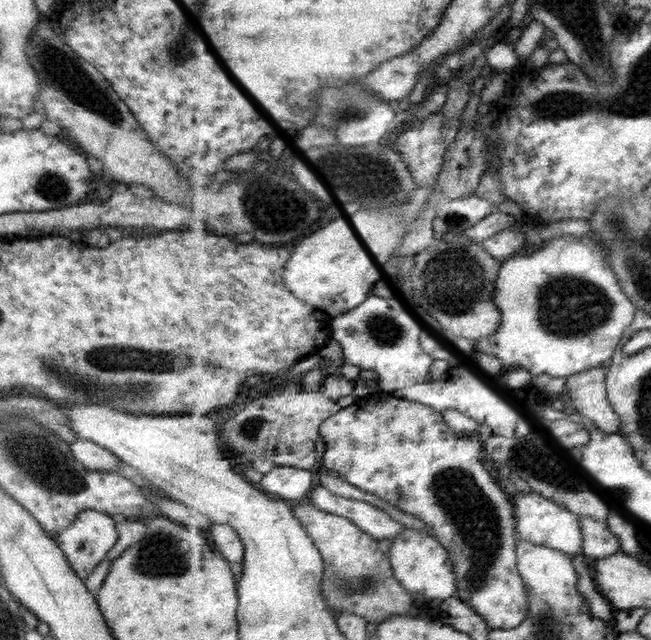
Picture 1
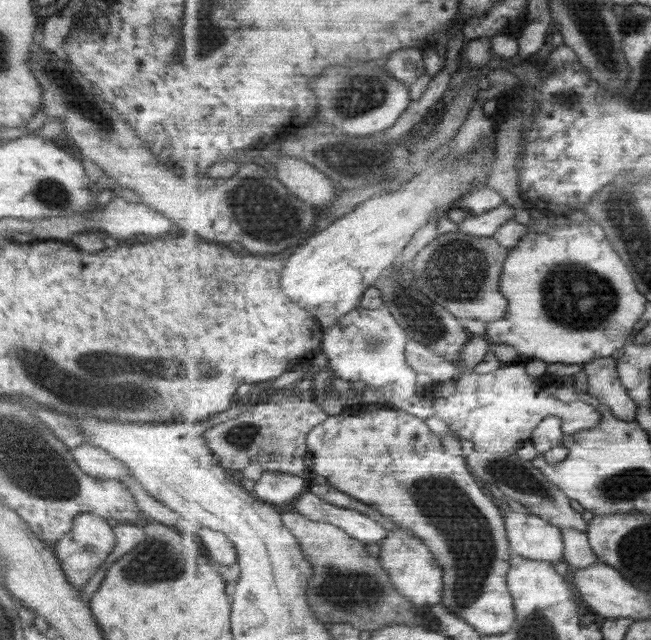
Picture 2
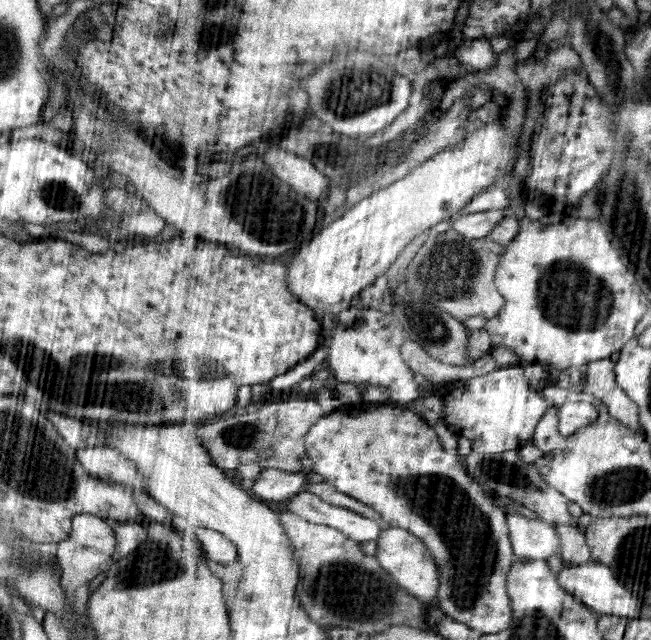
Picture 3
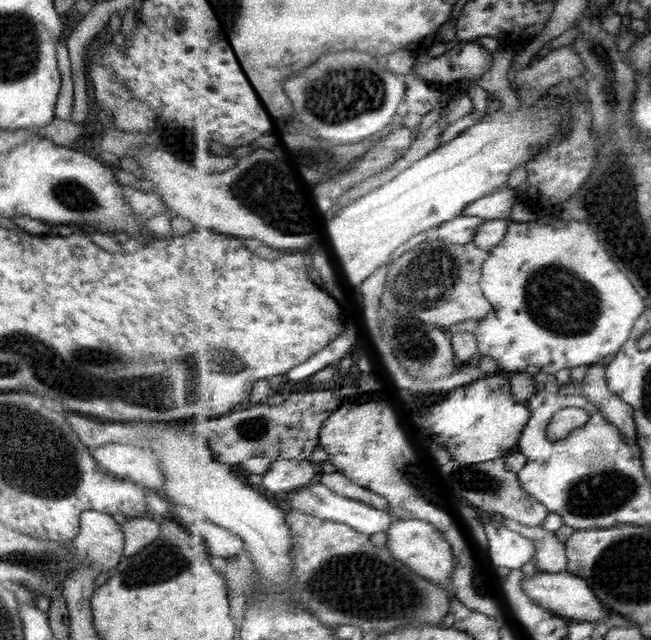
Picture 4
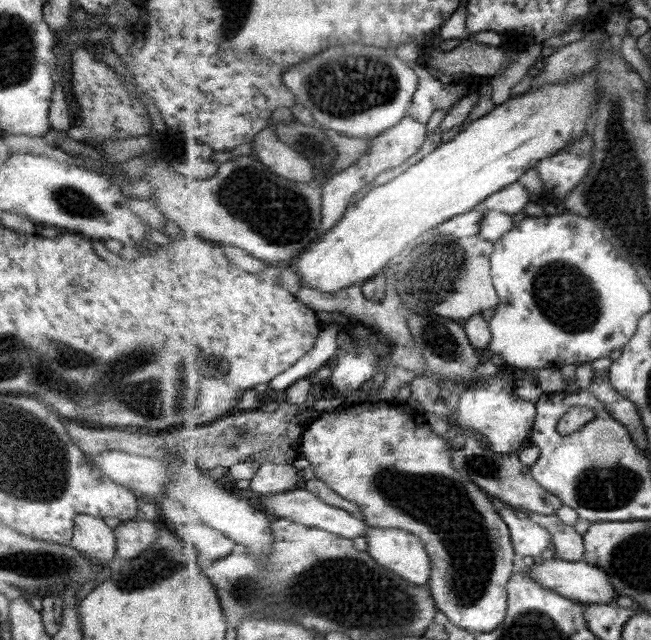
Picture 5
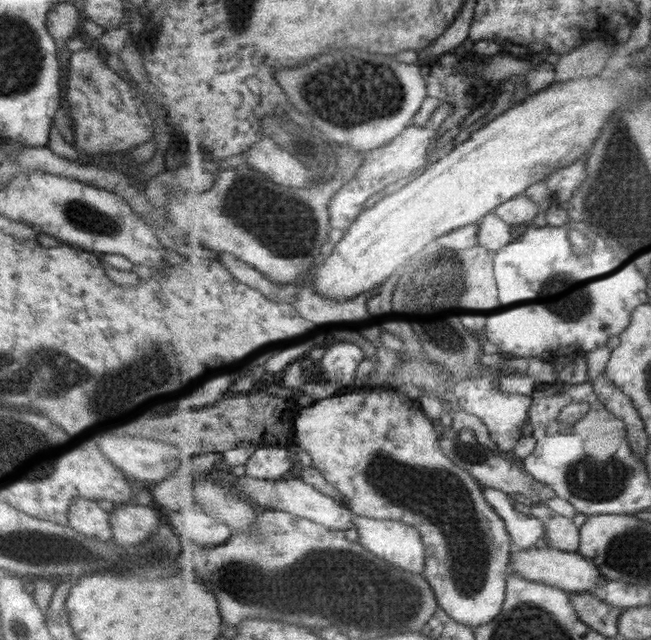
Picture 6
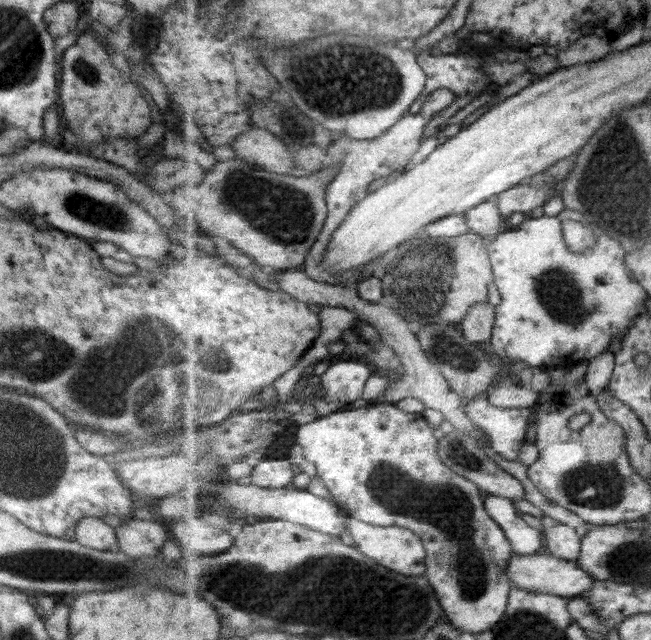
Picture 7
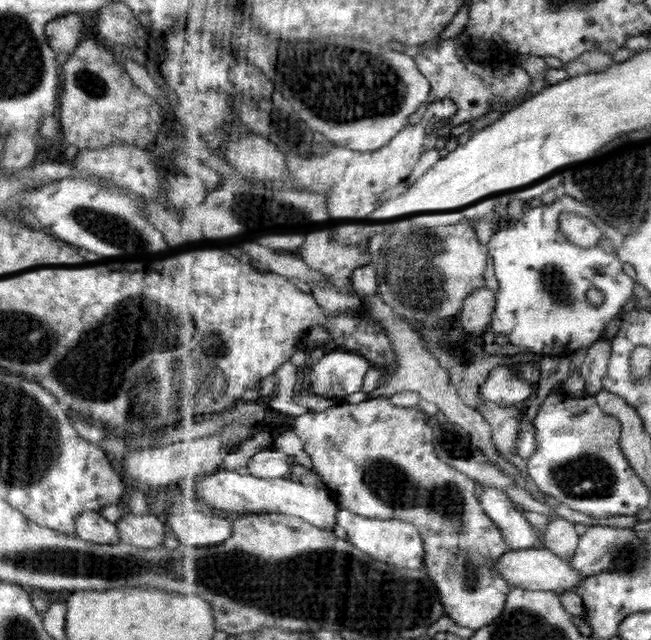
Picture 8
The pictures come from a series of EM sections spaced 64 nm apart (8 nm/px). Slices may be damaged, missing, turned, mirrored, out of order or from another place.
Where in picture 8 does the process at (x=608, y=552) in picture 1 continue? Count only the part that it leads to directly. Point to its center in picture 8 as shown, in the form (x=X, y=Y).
(x=562, y=539)

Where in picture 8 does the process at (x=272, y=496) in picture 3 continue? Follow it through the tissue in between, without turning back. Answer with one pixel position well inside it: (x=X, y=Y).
(x=273, y=463)

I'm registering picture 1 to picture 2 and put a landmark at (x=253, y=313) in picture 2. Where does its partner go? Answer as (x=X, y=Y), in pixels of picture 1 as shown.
(x=261, y=305)

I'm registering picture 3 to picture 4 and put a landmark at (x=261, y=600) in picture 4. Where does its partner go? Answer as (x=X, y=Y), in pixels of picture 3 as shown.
(x=255, y=603)

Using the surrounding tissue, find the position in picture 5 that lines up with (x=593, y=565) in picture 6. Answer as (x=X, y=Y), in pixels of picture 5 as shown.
(x=596, y=573)

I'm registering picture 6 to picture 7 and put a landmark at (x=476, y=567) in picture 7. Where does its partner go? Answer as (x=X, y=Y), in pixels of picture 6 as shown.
(x=473, y=559)

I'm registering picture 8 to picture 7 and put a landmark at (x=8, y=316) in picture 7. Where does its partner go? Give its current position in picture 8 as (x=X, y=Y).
(x=4, y=302)

